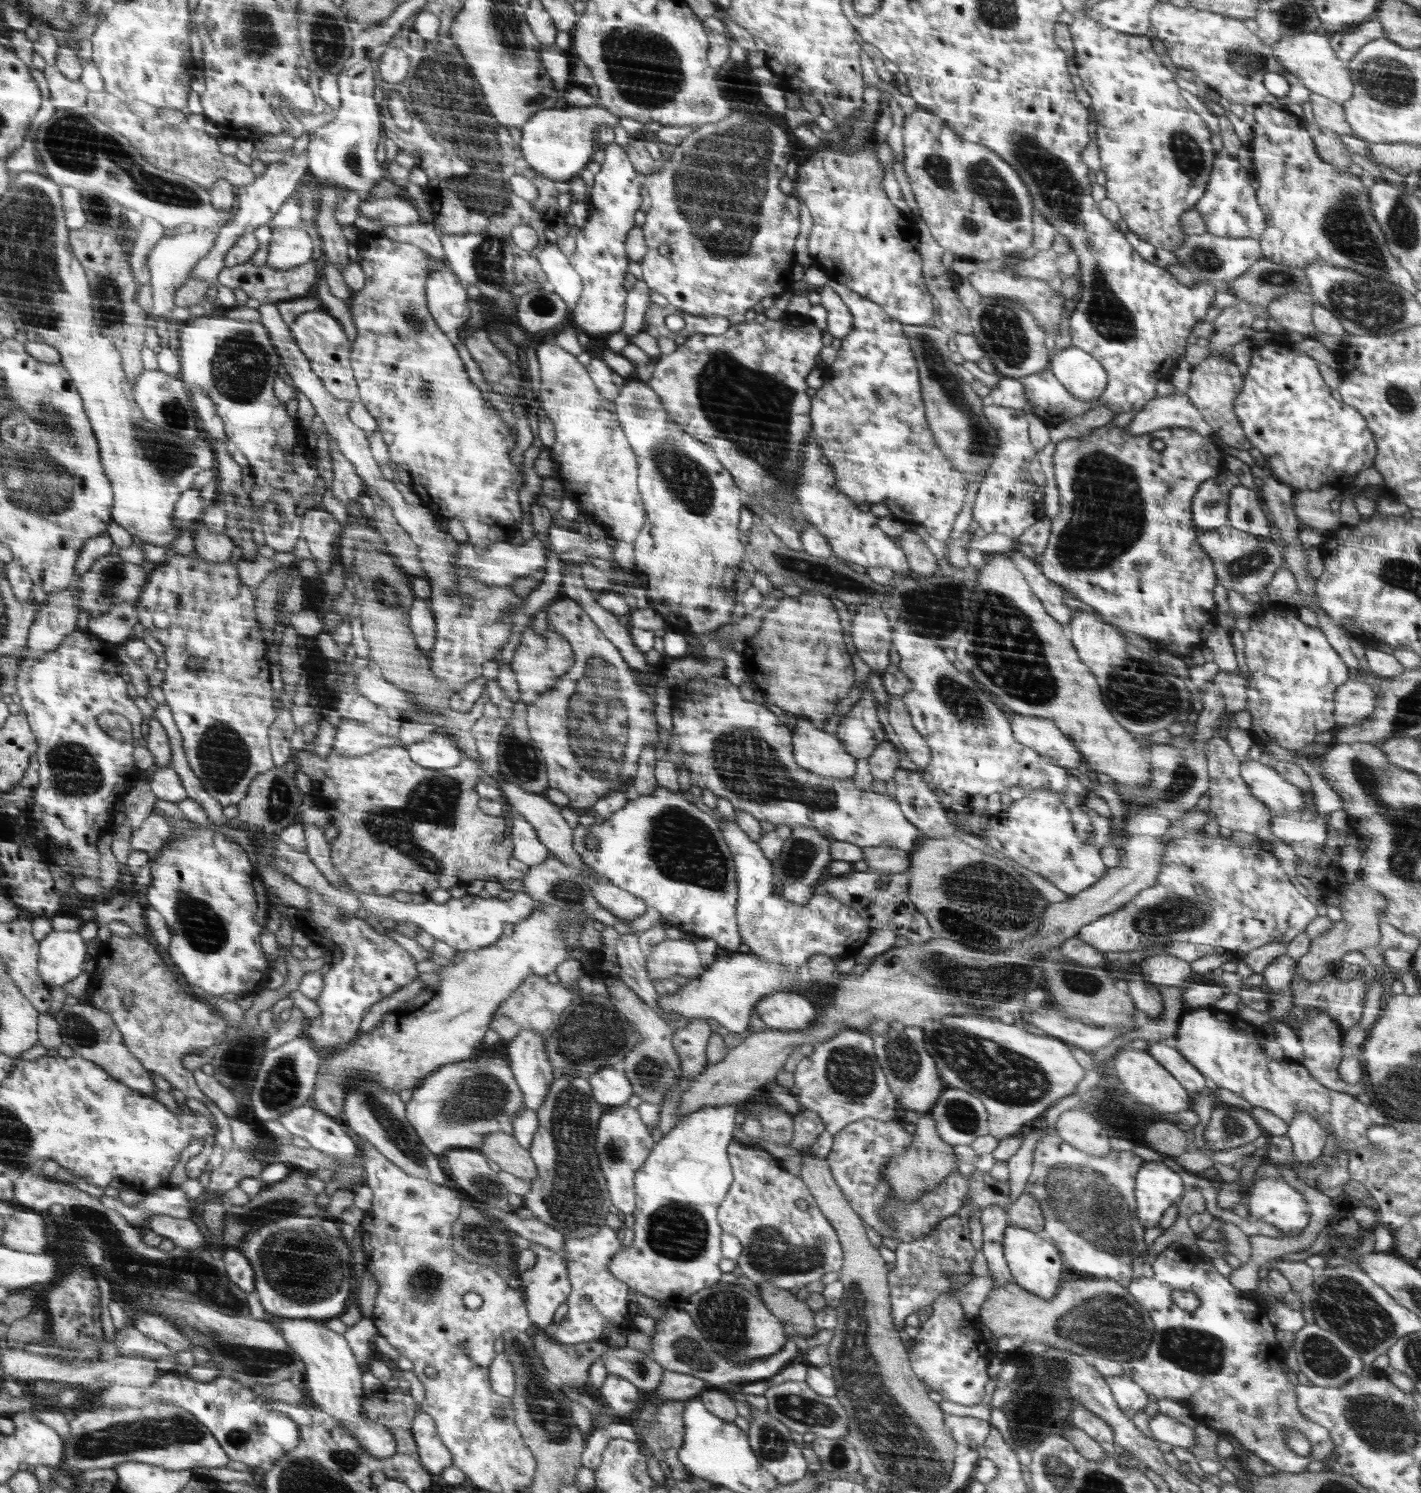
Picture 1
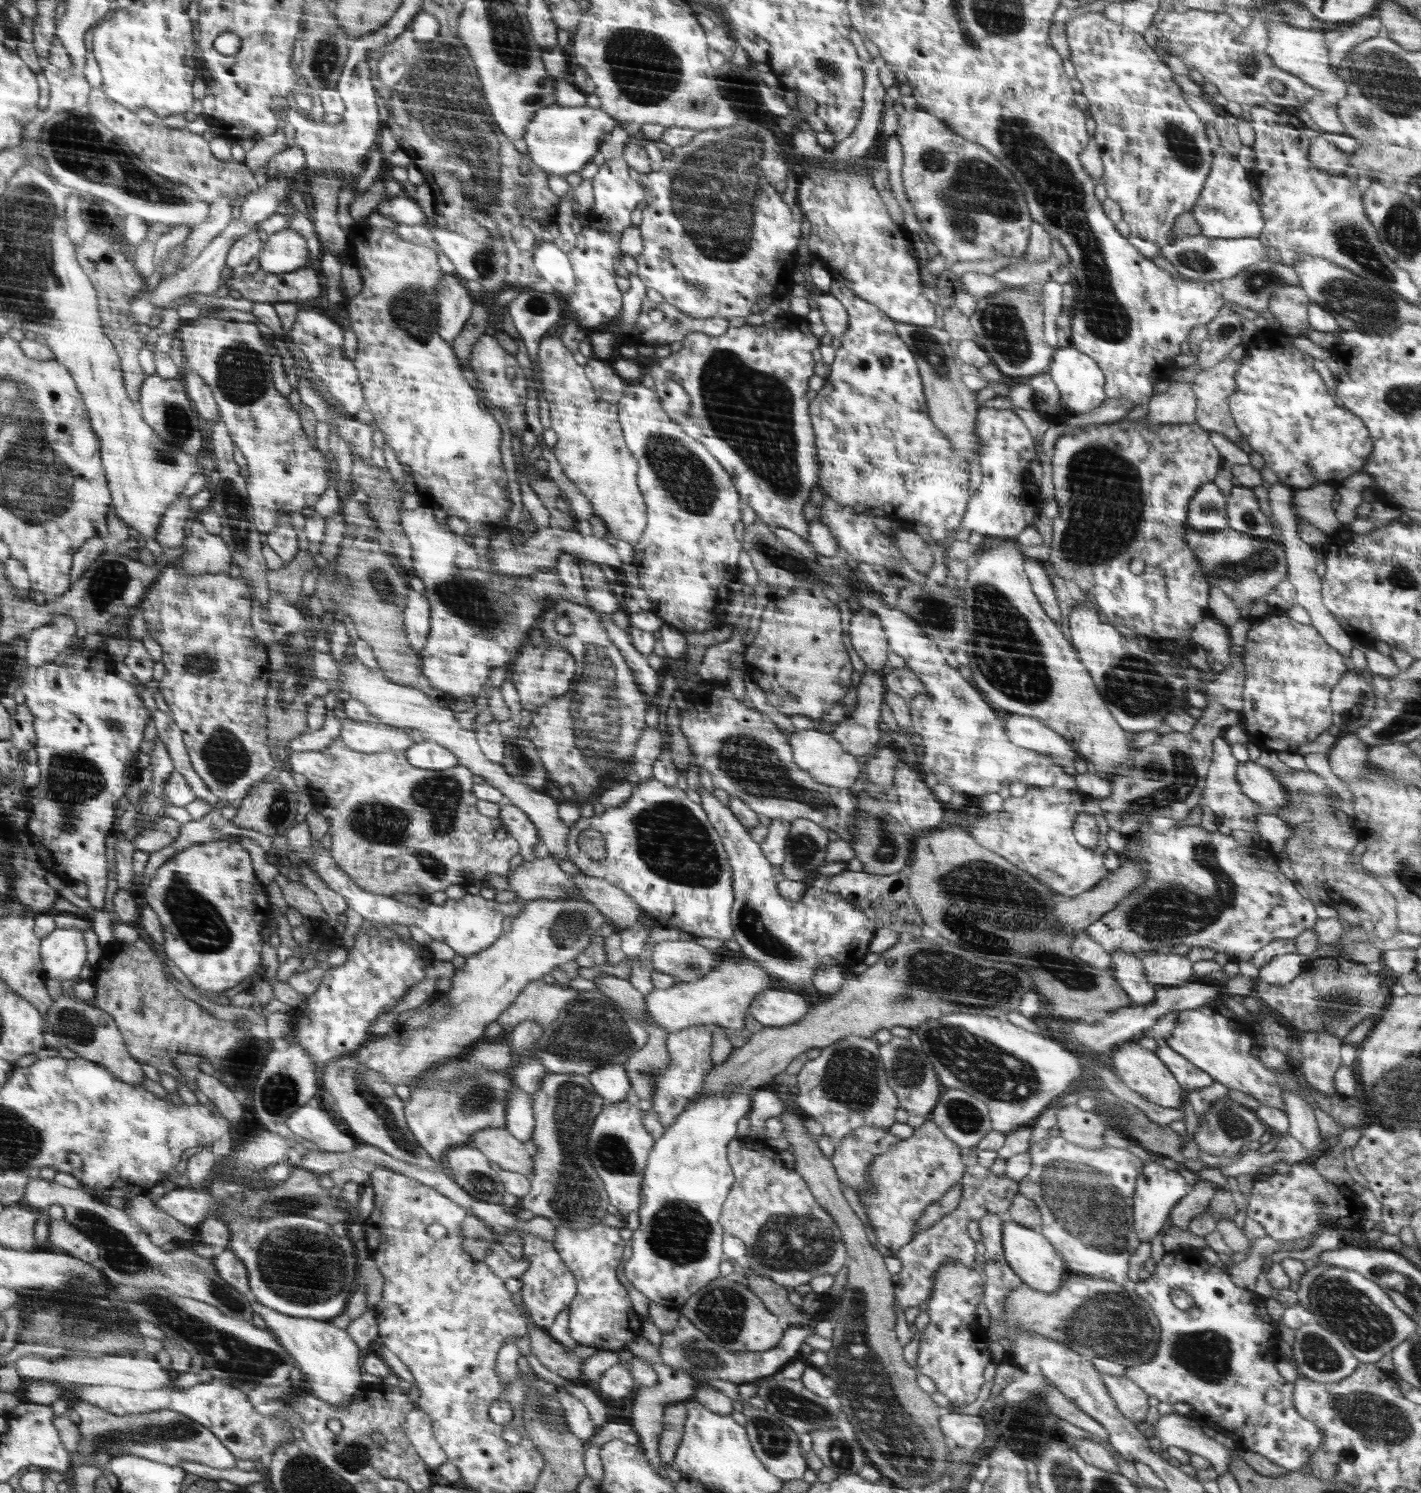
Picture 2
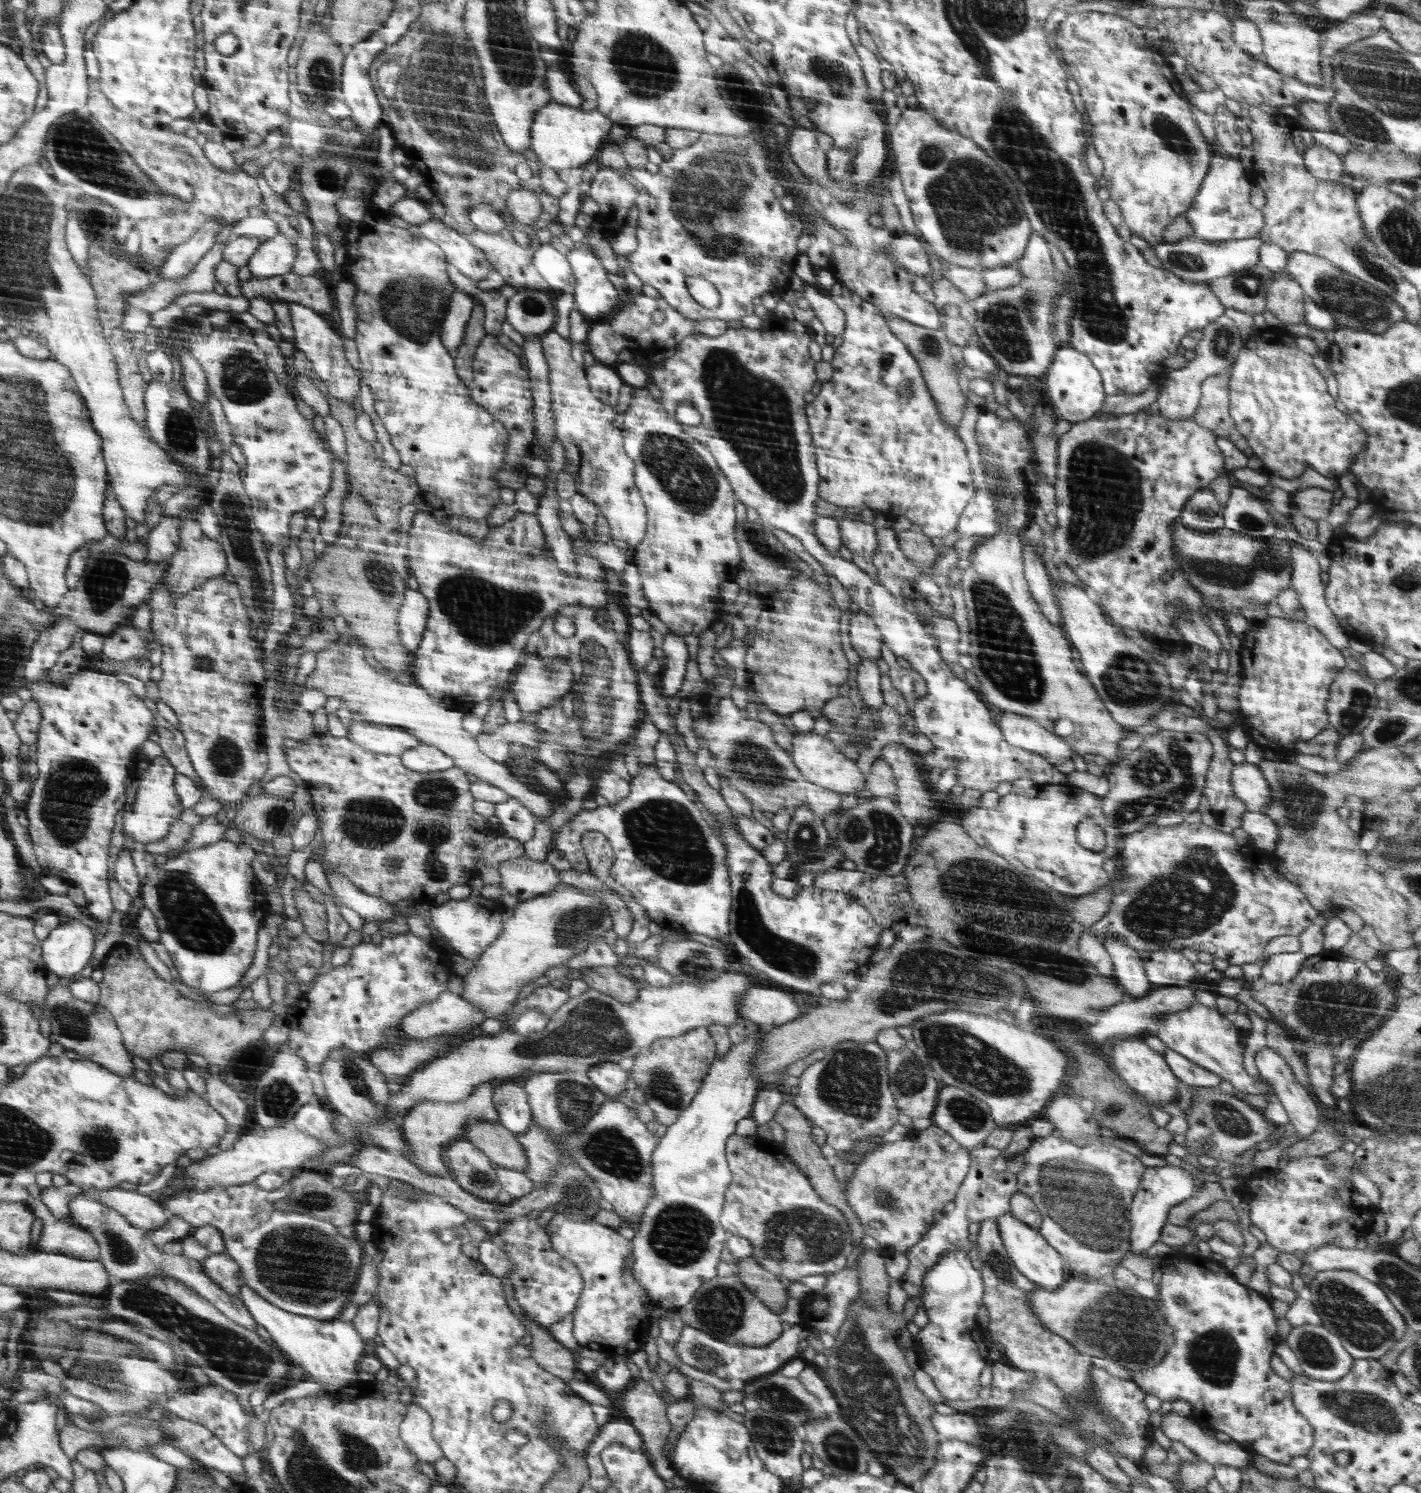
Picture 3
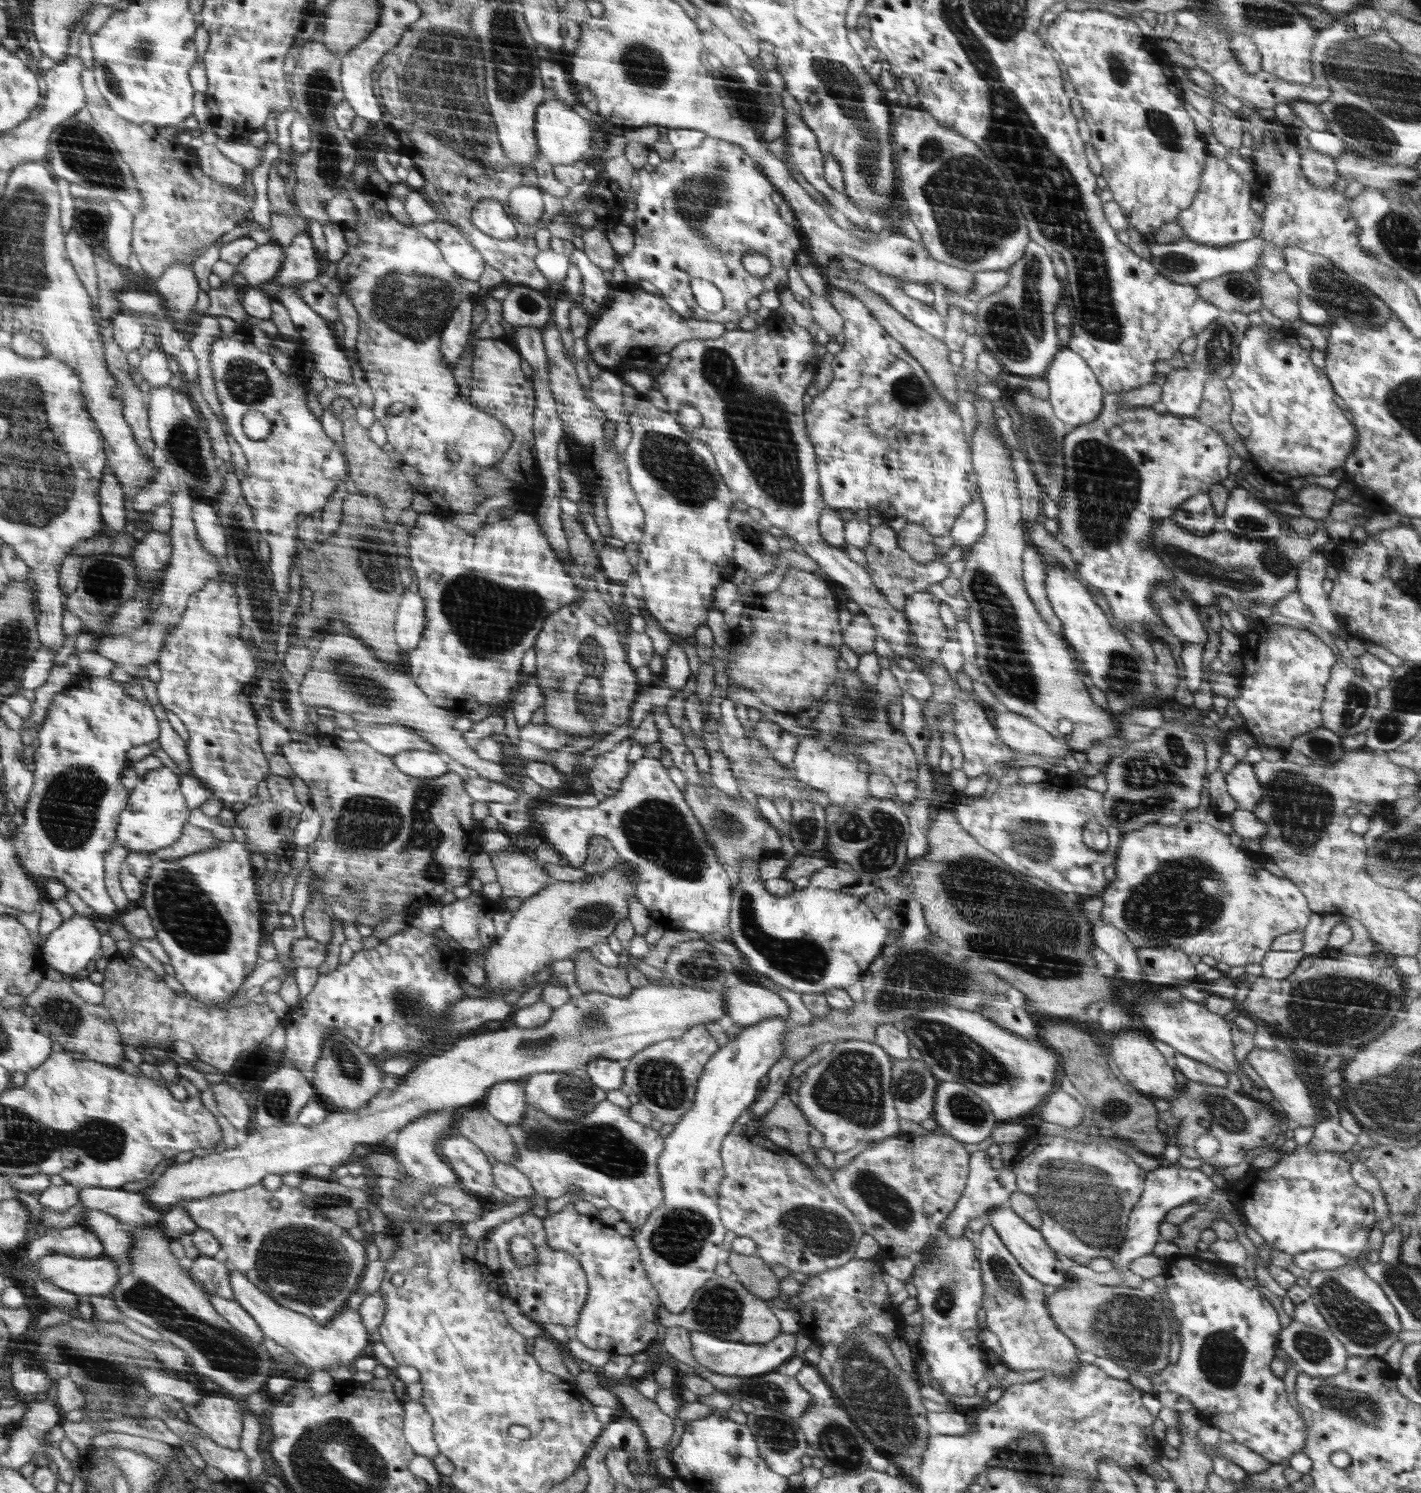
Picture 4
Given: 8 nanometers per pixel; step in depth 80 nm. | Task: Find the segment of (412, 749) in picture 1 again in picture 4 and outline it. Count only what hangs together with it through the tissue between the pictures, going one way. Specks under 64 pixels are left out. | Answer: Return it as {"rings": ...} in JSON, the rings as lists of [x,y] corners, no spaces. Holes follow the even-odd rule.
{"rings":[[[405,751],[392,757],[394,766],[408,776],[416,778],[436,778],[449,772],[449,756],[435,751]]]}

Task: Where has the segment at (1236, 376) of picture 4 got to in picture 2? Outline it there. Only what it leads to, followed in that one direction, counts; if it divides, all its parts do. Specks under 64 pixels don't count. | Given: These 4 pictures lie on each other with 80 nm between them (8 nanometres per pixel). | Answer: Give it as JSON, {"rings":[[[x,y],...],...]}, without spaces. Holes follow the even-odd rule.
{"rings":[[[1254,344],[1249,345],[1246,349],[1244,358],[1239,364],[1238,370],[1234,375],[1234,382],[1236,382],[1236,393],[1230,396],[1229,411],[1232,418],[1235,420],[1238,430],[1246,437],[1248,444],[1252,447],[1253,451],[1258,452],[1265,460],[1265,465],[1278,476],[1281,482],[1285,485],[1289,485],[1290,488],[1295,490],[1305,489],[1314,485],[1329,483],[1331,485],[1339,485],[1344,482],[1345,478],[1348,478],[1351,474],[1360,472],[1361,468],[1366,462],[1366,457],[1371,453],[1373,449],[1373,442],[1370,438],[1369,430],[1364,426],[1359,416],[1352,414],[1345,407],[1339,407],[1334,403],[1334,398],[1328,393],[1322,377],[1316,369],[1314,369],[1314,358],[1307,352],[1298,350],[1296,347],[1292,347],[1290,350],[1284,350],[1284,348],[1272,344],[1268,346],[1256,346]]]}

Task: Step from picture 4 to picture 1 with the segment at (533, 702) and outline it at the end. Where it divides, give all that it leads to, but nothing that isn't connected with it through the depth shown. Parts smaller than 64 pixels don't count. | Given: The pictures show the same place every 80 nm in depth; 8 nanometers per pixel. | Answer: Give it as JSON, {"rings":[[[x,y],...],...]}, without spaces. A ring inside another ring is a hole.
{"rings":[[[531,618],[530,623],[528,623],[528,629],[521,632],[520,644],[514,651],[514,657],[510,663],[521,692],[519,700],[527,706],[537,701],[542,692],[552,690],[552,688],[557,685],[556,682],[558,682],[558,678],[560,678],[560,676],[566,676],[576,660],[576,655],[573,653],[571,643],[564,635],[558,634],[549,624],[542,635],[536,633],[532,627],[533,618]]]}

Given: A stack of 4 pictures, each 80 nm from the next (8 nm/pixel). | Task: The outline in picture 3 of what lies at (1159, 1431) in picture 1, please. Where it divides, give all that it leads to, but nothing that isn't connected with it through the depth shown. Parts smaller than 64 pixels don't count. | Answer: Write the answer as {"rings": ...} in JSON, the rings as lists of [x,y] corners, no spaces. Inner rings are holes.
{"rings":[[[1174,1410],[1162,1414],[1160,1428],[1171,1441],[1181,1442],[1196,1456],[1213,1466],[1219,1464],[1240,1469],[1254,1464],[1254,1453],[1234,1440],[1224,1442],[1218,1441],[1212,1434],[1206,1436],[1193,1418],[1180,1416]]]}

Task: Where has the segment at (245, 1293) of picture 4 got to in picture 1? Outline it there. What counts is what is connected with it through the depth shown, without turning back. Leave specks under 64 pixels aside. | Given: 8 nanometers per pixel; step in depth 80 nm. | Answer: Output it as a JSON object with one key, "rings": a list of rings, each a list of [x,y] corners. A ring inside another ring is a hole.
{"rings":[[[276,1318],[278,1326],[284,1333],[284,1337],[293,1346],[300,1359],[305,1360],[303,1386],[308,1389],[312,1401],[317,1403],[326,1414],[338,1421],[345,1429],[348,1429],[367,1450],[371,1457],[392,1457],[397,1450],[395,1435],[381,1423],[369,1420],[364,1408],[360,1410],[360,1398],[362,1398],[362,1370],[348,1346],[348,1341],[343,1334],[336,1333],[323,1323],[314,1322],[313,1319],[289,1319]]]}

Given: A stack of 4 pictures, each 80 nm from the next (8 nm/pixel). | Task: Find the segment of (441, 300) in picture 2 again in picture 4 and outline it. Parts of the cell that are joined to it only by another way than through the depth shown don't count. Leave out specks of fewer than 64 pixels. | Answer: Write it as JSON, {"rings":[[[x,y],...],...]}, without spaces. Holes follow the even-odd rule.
{"rings":[[[473,299],[462,301],[454,311],[450,322],[446,324],[445,333],[441,337],[441,353],[445,360],[449,360],[449,369],[455,368],[458,360],[465,354],[468,336],[470,336],[470,320],[472,315]]]}

